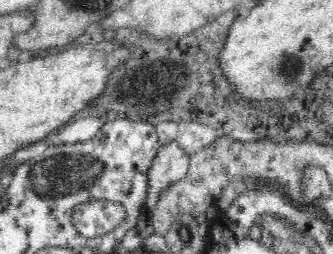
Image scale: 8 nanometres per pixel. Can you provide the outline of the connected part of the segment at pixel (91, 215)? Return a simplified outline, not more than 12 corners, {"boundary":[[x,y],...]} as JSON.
{"boundary":[[77,201],[70,213],[84,238],[112,231],[124,204]]}

